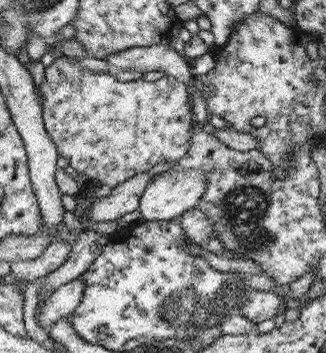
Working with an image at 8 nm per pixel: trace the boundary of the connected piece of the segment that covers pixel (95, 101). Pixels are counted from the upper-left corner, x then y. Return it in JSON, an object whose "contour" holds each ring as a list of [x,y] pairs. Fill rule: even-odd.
{"contour":[[[65,56],[56,58],[45,68],[44,75],[45,80],[38,87],[43,104],[44,127],[56,143],[59,156],[69,159],[70,166],[87,176],[92,183],[98,186],[107,184],[112,188],[119,187],[133,176],[161,169],[161,162],[165,162],[165,167],[170,167],[188,154],[189,147],[192,146],[193,116],[191,116],[189,90],[184,81],[164,76],[153,82],[141,78],[120,82],[114,72],[82,69],[78,62],[71,62]],[[107,152],[115,152],[113,158],[127,158],[129,164],[127,176],[101,176],[105,172],[101,160]]]}

